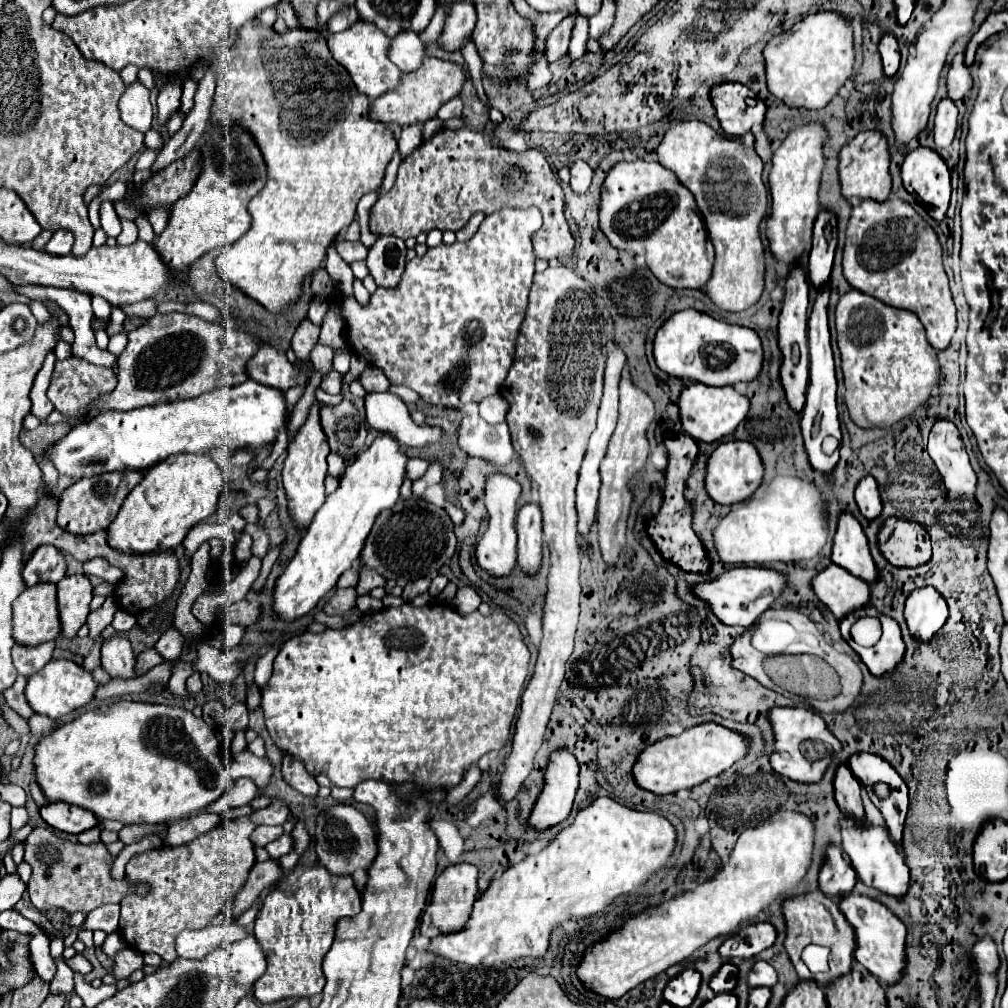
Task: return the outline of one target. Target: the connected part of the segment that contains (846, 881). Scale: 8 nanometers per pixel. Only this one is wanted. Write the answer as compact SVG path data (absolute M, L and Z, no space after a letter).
M829 848L827 860L823 862L823 868L819 872L821 892L827 896L833 896L833 898L841 898L841 896L853 892L855 884L857 884L857 872L843 858L839 848Z

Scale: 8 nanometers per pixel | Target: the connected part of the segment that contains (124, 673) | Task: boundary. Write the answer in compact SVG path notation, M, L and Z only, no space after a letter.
M111 638L101 648L101 668L113 678L137 678L135 672L137 666L137 654L133 652L133 646L125 638Z

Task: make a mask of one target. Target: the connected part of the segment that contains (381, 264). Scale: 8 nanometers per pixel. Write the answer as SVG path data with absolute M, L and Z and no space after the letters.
M377 236L375 244L369 248L367 266L377 286L395 286L405 268L405 242L397 236Z

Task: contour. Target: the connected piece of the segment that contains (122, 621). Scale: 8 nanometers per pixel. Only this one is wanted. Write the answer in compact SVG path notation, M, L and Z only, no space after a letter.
M115 612L115 618L113 618L113 622L111 622L111 626L117 630L117 632L127 632L127 630L131 630L133 626L137 624L137 618L135 616L127 616L125 612Z

